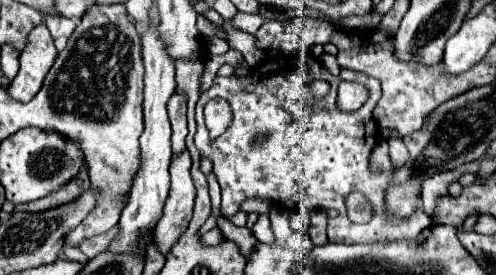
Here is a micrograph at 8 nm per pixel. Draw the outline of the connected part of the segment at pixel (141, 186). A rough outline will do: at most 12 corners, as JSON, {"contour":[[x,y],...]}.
{"contour":[[156,26],[142,38],[140,168],[112,252],[156,226],[170,188],[174,64]]}

